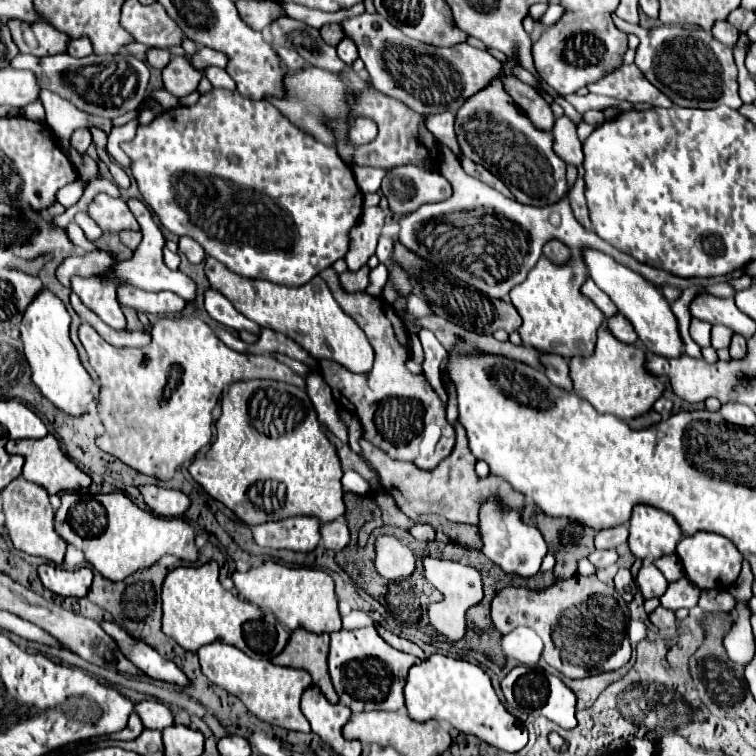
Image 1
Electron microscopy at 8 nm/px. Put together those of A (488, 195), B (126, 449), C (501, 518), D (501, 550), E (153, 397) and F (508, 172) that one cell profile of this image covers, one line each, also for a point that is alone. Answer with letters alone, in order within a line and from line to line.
A
B E
C D
F

